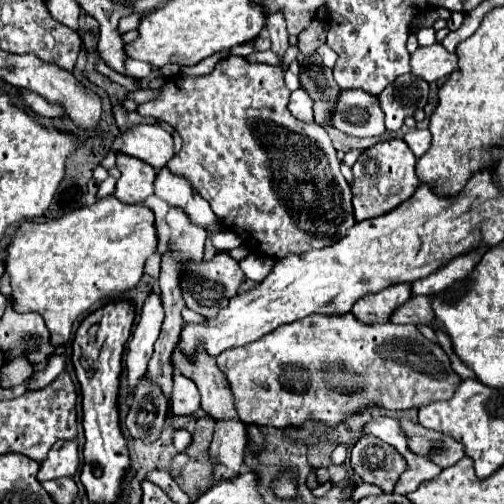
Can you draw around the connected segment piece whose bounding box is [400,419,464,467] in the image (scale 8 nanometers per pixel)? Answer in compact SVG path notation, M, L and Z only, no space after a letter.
M408 419L400 423L408 435L408 445L412 445L412 451L436 461L436 465L450 467L464 457L464 447L458 441L452 441L452 437L444 437L444 433L436 433L432 429L422 429L422 425L410 423Z

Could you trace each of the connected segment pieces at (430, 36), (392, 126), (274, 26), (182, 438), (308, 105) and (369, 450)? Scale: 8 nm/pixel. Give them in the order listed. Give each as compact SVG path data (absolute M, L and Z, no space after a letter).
M422 27L422 29L418 29L416 37L418 37L418 47L426 47L426 45L434 45L436 43L434 27Z
M412 73L400 75L378 95L378 101L386 115L386 129L398 131L406 117L410 117L418 107L426 105L428 83Z
M282 13L278 15L270 15L268 17L268 33L270 33L270 41L272 41L272 51L282 59L286 49L288 49L288 31L286 31L286 25L284 25L284 17Z
M174 429L174 447L176 447L178 453L184 453L186 447L190 445L190 441L192 441L190 433L186 433L182 429Z
M296 89L290 95L290 103L288 103L288 111L304 121L304 123L314 123L314 115L312 115L312 99L308 97L308 93L304 89Z
M368 435L358 439L352 447L352 467L362 481L382 483L378 487L390 493L394 481L398 481L400 473L404 471L404 461L392 445Z

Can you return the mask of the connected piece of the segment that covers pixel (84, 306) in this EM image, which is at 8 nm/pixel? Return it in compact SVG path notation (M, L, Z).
M114 195L98 199L94 205L78 207L64 217L46 221L46 223L30 223L24 221L10 245L6 247L6 275L10 277L10 297L12 307L18 313L24 311L36 311L44 317L50 333L52 333L52 345L60 347L68 341L72 323L84 315L90 313L90 309L100 307L106 299L118 297L118 293L124 293L132 289L142 273L146 259L156 251L156 227L154 227L154 213L144 205L124 205L122 201L116 201Z

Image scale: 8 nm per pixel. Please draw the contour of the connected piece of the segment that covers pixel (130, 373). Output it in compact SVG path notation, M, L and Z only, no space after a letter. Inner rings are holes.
M152 293L142 307L140 323L136 325L132 339L128 343L128 353L126 353L128 395L134 393L140 379L146 375L146 367L148 367L148 361L152 357L154 341L160 335L162 317L164 317L164 309L160 305L160 297L156 293Z

